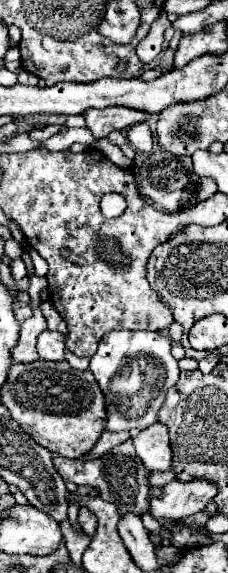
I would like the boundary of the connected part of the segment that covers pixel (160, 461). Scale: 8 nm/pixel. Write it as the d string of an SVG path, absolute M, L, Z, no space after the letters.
M155 423L143 429L137 437L133 437L133 445L137 449L137 457L149 467L149 471L169 471L171 469L171 443L167 427Z

